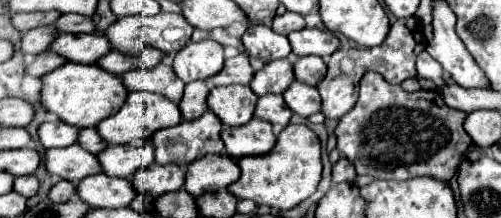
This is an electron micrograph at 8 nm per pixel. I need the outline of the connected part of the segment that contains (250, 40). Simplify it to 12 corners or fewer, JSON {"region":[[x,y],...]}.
{"region":[[254,24],[242,36],[246,54],[272,62],[290,56],[290,42]]}

